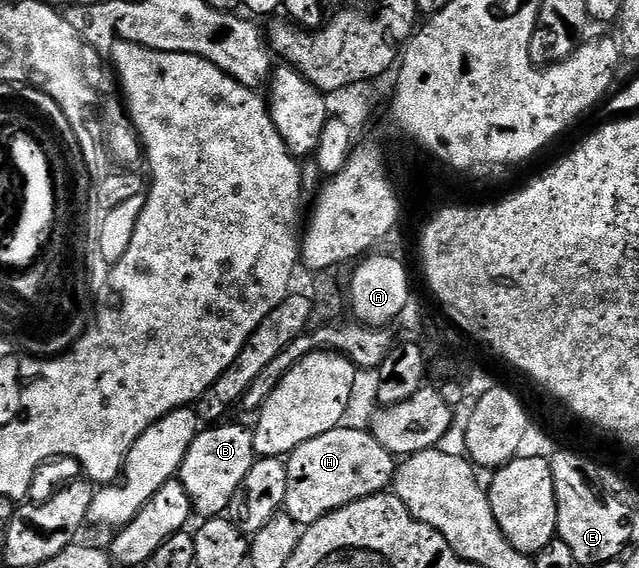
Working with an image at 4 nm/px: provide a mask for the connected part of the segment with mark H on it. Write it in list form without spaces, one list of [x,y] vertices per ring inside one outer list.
[[[341,426],[330,429],[330,433],[322,433],[322,437],[314,437],[310,441],[302,441],[287,456],[288,488],[286,489],[283,506],[286,513],[301,528],[310,526],[314,521],[329,515],[334,509],[340,509],[358,501],[367,495],[379,495],[393,486],[398,466],[397,456],[391,455],[372,436],[371,430],[344,428]]]

